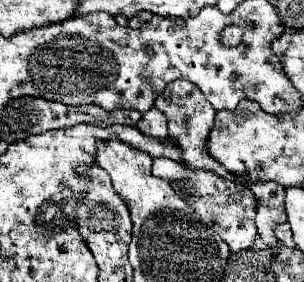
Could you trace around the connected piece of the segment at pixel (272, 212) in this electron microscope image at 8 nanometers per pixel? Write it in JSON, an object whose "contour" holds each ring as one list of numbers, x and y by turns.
{"contour":[[274,182,246,186,258,198,258,214,256,214,258,234,262,236,262,240,274,240,274,226,286,222,286,208,282,208,286,190]]}

